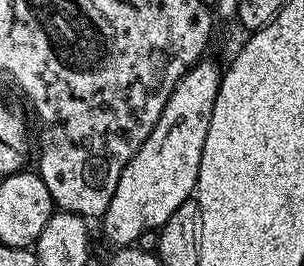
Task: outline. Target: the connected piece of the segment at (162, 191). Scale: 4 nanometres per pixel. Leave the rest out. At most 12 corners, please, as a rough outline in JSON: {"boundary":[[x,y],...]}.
{"boundary":[[223,69],[172,90],[100,218],[114,246],[195,195]]}

